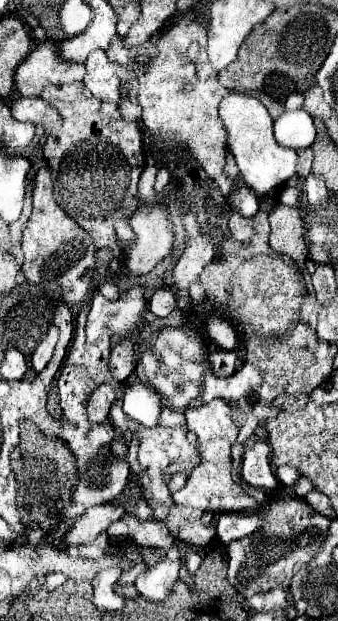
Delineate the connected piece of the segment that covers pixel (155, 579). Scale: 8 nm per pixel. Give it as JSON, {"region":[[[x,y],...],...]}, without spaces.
{"region":[[[174,548],[168,550],[166,554],[168,554],[168,556],[166,556],[164,560],[160,560],[156,566],[148,568],[146,572],[142,572],[142,574],[138,576],[138,582],[136,582],[138,592],[140,592],[144,598],[152,600],[152,602],[162,602],[162,600],[170,594],[172,586],[174,586],[176,580],[178,580],[180,554],[178,554]]]}

